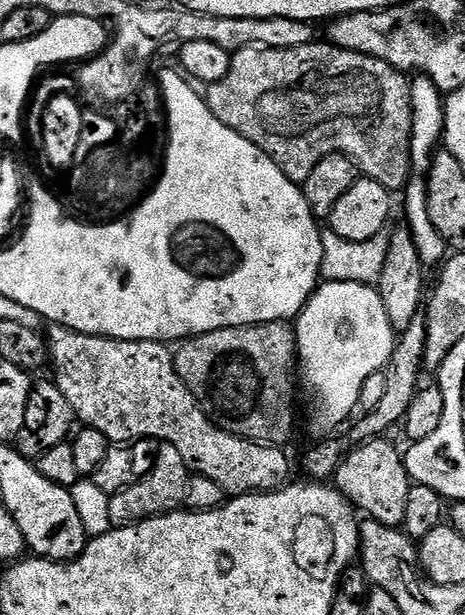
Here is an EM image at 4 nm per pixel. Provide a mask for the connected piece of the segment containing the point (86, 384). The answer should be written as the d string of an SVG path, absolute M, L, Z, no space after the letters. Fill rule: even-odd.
M52 324L46 330L45 336L49 346L49 365L55 374L53 380L61 391L61 395L65 395L65 399L69 399L69 407L73 407L76 418L86 428L101 431L101 435L105 435L108 441L112 443L126 443L129 441L157 441L164 445L172 445L177 447L177 451L181 451L181 459L185 459L187 468L192 474L213 479L213 483L217 483L217 487L221 487L231 497L244 497L247 493L269 493L272 489L280 488L288 484L289 477L287 472L290 471L291 465L287 462L287 457L283 454L282 448L273 445L261 445L258 441L246 441L244 437L233 435L229 431L222 429L220 425L216 425L214 421L208 417L201 406L197 403L197 399L189 391L189 387L185 387L185 383L175 373L175 358L172 350L168 348L162 341L117 341L109 337L97 337L93 333L79 333L75 329L66 329L64 325Z

